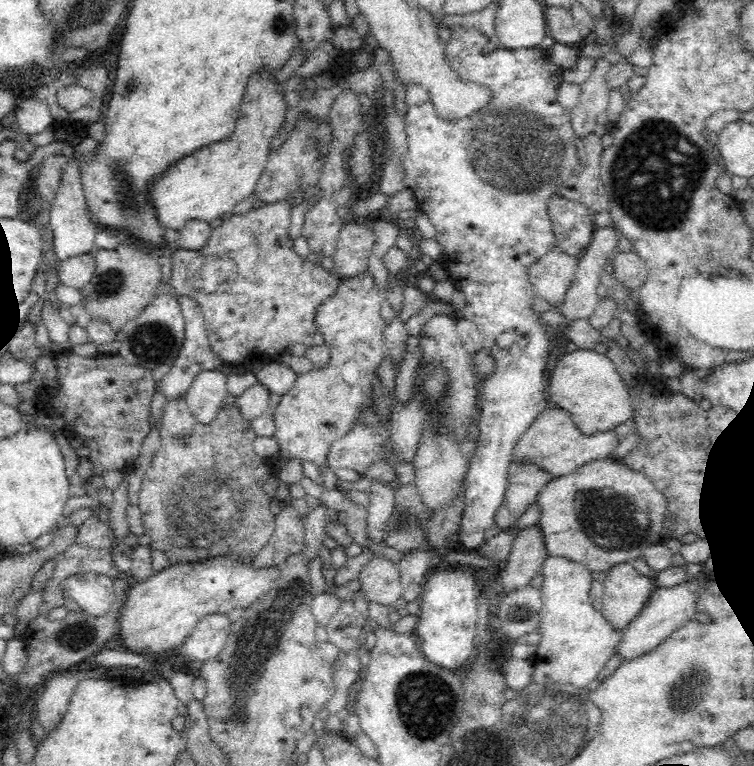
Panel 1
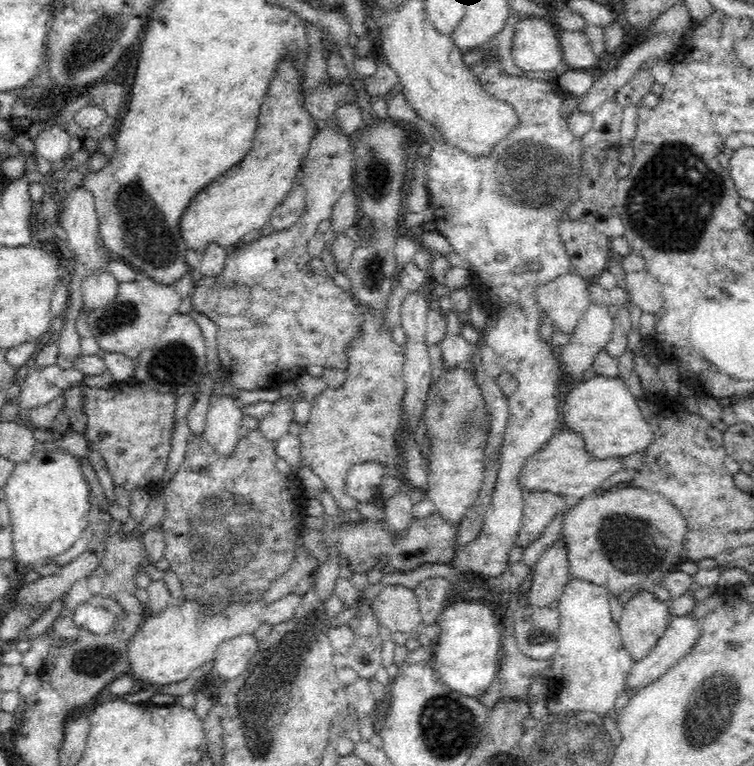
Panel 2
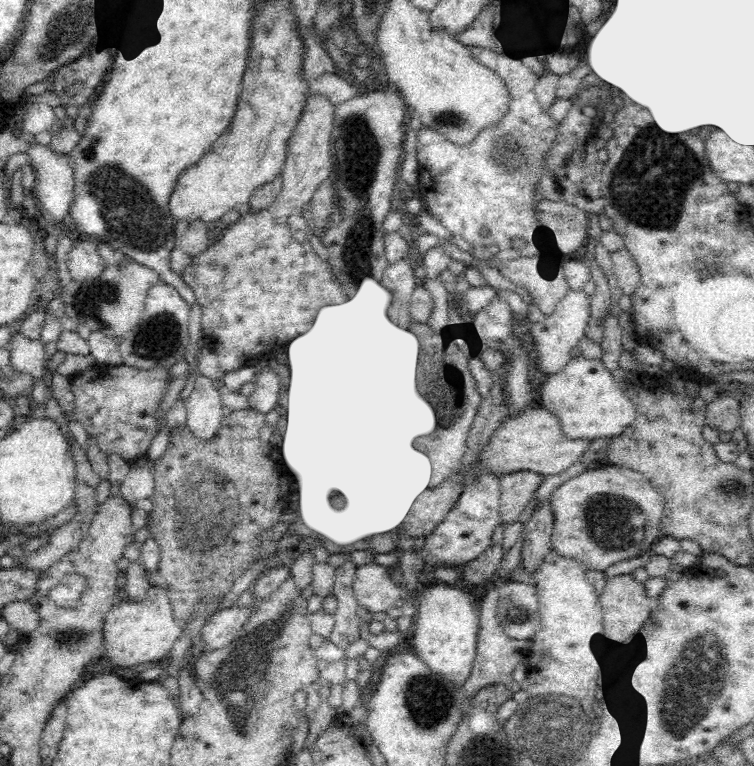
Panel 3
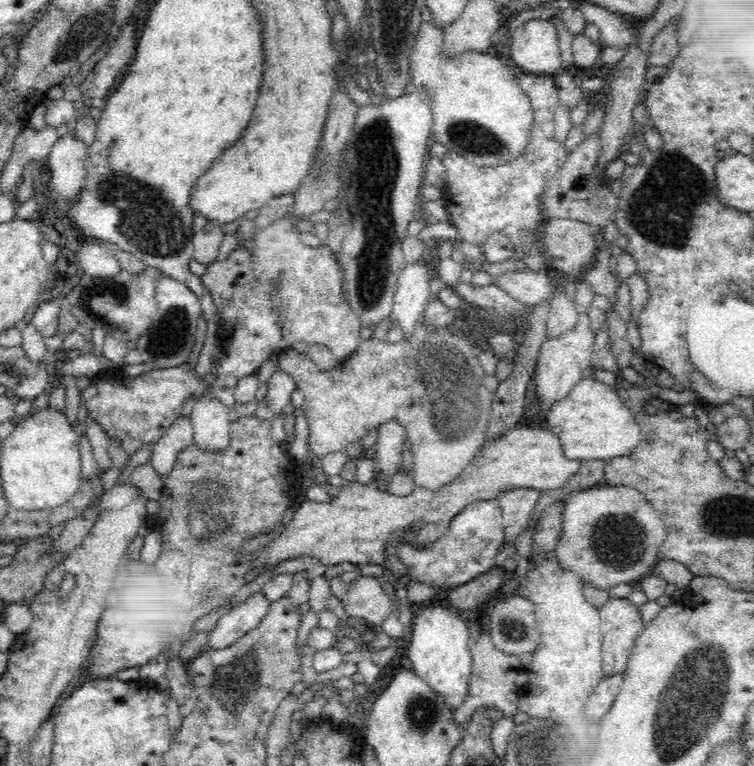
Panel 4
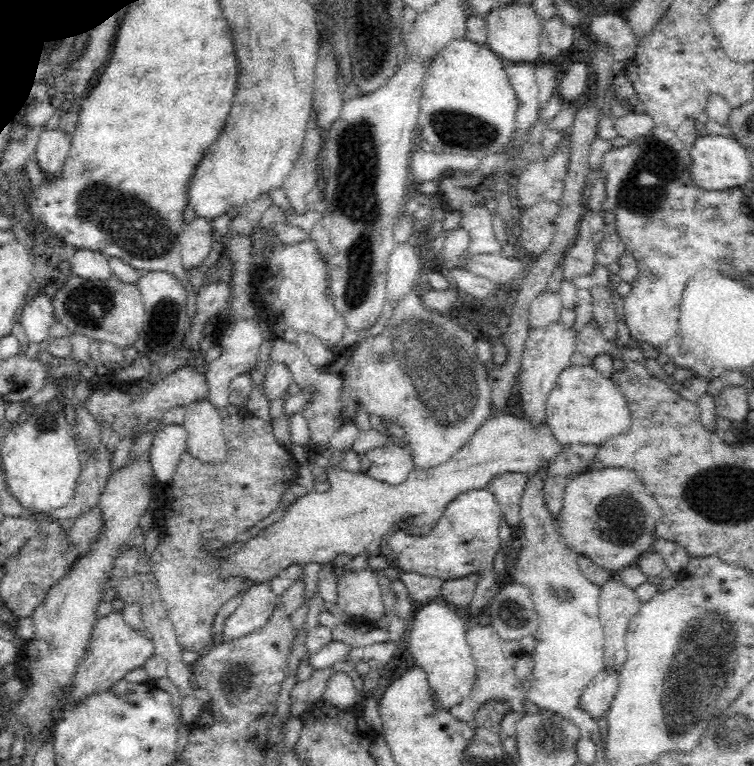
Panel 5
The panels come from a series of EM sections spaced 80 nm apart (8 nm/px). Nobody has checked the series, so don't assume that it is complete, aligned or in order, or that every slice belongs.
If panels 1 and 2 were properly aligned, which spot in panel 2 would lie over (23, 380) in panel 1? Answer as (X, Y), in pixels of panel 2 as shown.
(41, 405)

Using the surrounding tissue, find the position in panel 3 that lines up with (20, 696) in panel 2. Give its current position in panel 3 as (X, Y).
(0, 671)

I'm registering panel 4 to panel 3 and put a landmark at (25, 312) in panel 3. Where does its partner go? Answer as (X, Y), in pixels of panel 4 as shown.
(36, 307)

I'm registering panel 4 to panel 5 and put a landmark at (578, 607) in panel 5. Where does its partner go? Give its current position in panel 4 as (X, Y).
(576, 625)

